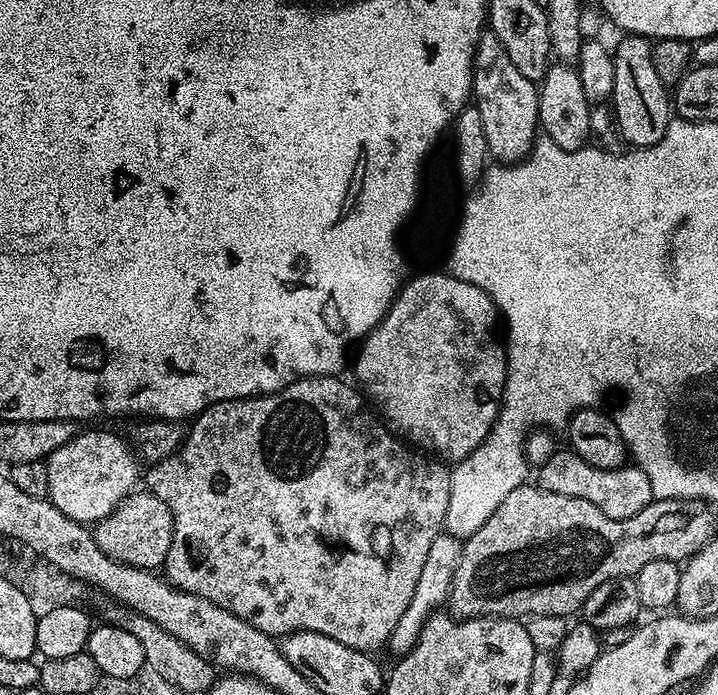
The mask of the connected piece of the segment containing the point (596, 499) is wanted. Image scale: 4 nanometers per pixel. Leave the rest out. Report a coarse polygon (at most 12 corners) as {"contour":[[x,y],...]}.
{"contour":[[571,450],[539,465],[539,487],[634,518],[654,497],[641,468],[599,469]]}

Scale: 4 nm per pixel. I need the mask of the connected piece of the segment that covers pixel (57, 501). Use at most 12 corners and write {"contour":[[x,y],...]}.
{"contour":[[77,431],[46,461],[47,499],[85,526],[137,487],[112,432]]}

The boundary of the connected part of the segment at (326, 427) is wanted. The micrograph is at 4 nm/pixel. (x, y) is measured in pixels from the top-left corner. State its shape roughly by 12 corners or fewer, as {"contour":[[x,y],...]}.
{"contour":[[339,375],[208,405],[172,587],[372,654],[452,473]]}

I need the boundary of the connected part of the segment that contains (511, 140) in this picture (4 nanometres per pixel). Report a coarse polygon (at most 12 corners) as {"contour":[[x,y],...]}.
{"contour":[[491,30],[476,44],[472,96],[489,157],[523,160],[540,93]]}

